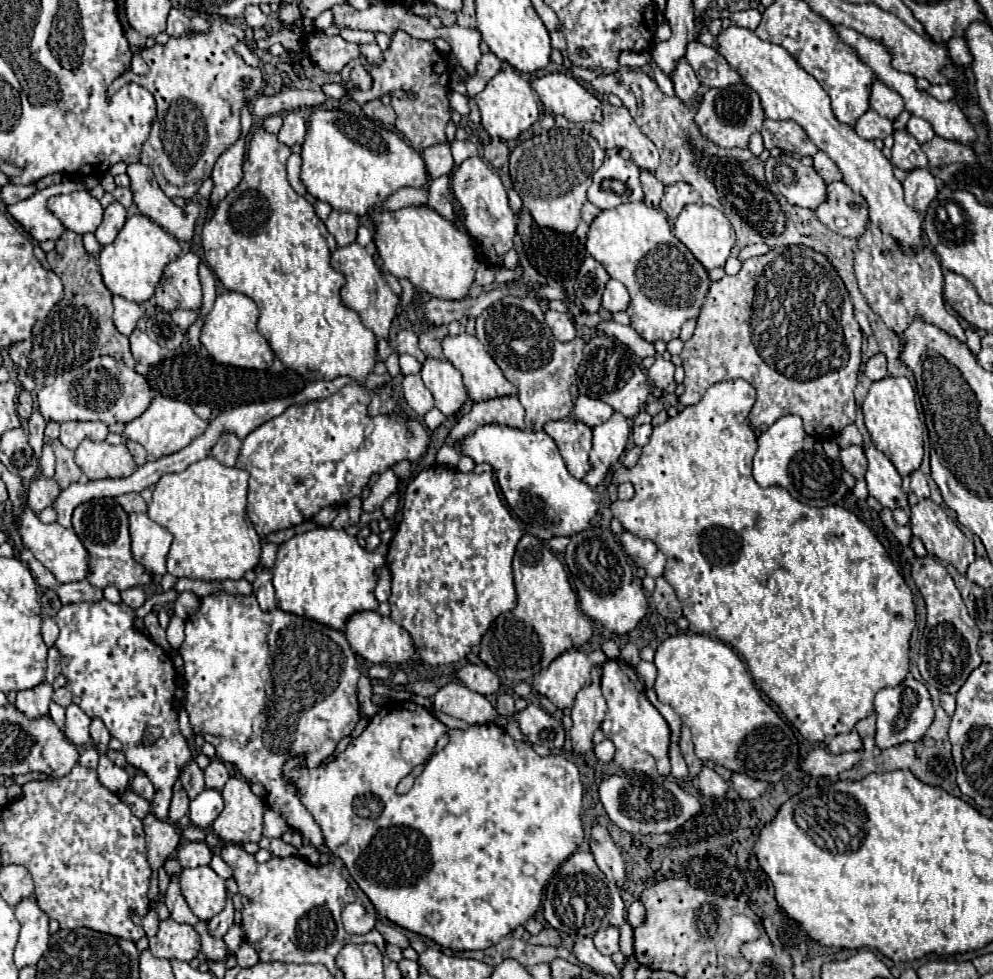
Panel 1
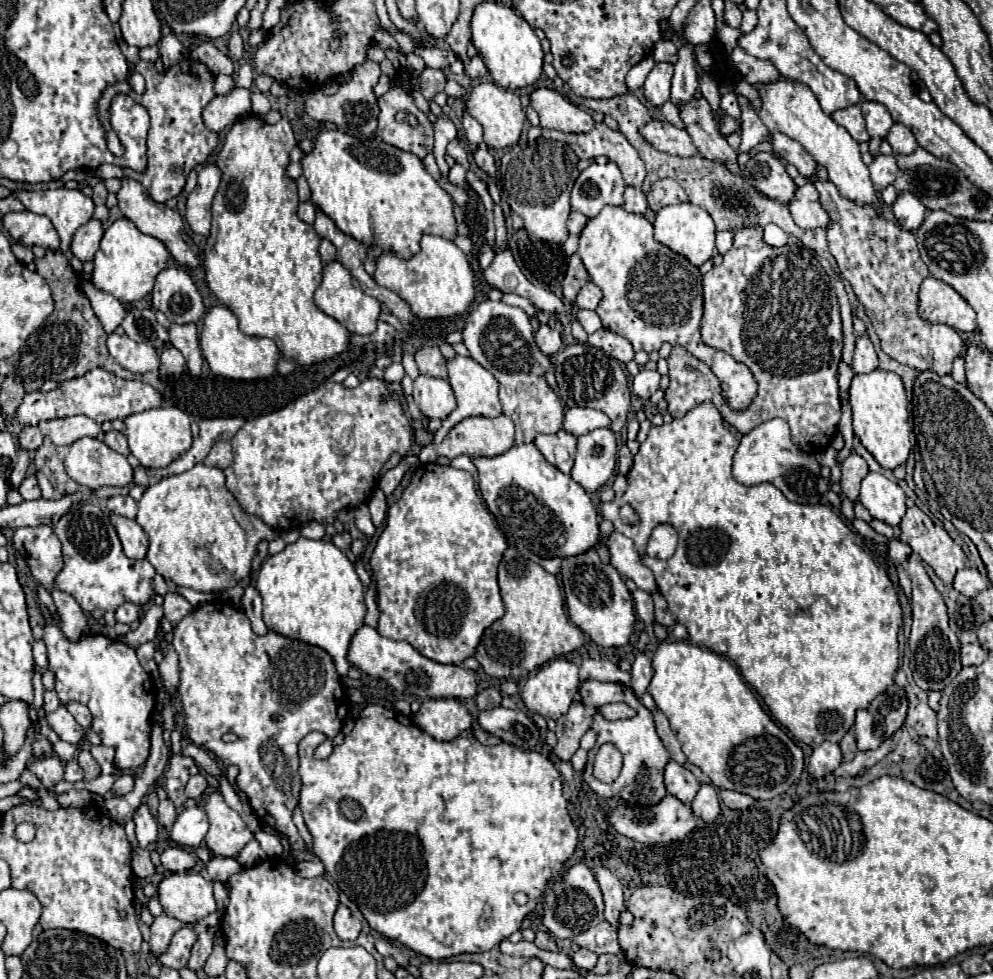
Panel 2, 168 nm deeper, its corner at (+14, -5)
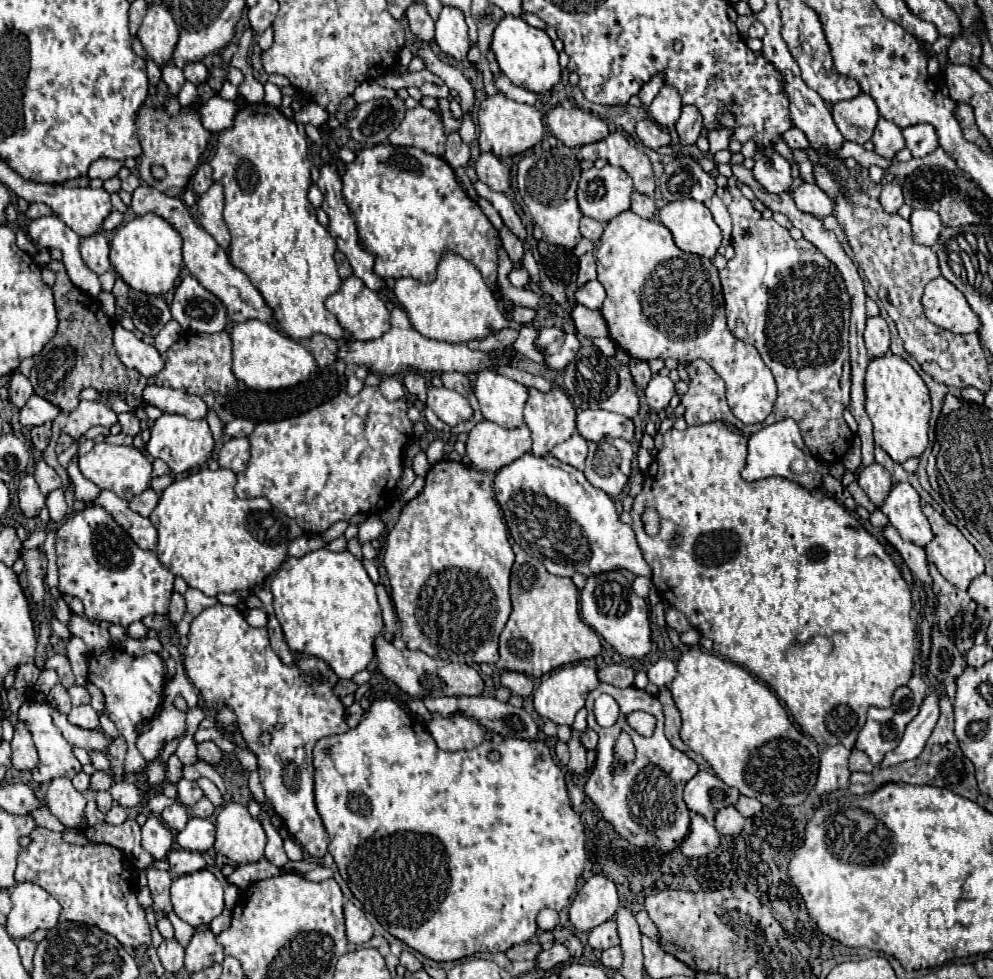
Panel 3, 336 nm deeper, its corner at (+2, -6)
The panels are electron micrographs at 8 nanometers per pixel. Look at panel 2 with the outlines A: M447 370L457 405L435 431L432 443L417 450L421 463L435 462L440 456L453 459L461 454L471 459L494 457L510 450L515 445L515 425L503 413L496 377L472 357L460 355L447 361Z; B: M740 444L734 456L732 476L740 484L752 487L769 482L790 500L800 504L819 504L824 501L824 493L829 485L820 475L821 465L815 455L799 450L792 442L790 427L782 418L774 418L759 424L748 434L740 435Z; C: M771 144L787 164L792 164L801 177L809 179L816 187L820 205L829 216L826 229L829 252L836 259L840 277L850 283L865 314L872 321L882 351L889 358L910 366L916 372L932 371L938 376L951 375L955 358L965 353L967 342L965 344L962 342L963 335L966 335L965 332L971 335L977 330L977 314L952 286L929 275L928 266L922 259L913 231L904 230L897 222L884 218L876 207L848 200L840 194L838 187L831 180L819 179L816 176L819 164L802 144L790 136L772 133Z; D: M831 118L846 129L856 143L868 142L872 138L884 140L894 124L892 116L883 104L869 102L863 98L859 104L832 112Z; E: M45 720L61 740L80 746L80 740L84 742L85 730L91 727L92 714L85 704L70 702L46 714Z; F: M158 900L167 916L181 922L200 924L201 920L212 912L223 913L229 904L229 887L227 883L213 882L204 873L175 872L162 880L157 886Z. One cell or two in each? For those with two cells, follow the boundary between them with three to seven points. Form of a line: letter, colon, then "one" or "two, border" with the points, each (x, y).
A: two, border (503, 413), (495, 417), (483, 415), (466, 417), (456, 423), (440, 443), (432, 443)
B: one
C: two, border (928, 274), (920, 283), (917, 291), (917, 313), (932, 323), (949, 325), (962, 335)
D: two, border (859, 102), (867, 134), (871, 138)
E: two, border (65, 705), (67, 711), (84, 731)
F: two, border (213, 883), (212, 894), (217, 910)

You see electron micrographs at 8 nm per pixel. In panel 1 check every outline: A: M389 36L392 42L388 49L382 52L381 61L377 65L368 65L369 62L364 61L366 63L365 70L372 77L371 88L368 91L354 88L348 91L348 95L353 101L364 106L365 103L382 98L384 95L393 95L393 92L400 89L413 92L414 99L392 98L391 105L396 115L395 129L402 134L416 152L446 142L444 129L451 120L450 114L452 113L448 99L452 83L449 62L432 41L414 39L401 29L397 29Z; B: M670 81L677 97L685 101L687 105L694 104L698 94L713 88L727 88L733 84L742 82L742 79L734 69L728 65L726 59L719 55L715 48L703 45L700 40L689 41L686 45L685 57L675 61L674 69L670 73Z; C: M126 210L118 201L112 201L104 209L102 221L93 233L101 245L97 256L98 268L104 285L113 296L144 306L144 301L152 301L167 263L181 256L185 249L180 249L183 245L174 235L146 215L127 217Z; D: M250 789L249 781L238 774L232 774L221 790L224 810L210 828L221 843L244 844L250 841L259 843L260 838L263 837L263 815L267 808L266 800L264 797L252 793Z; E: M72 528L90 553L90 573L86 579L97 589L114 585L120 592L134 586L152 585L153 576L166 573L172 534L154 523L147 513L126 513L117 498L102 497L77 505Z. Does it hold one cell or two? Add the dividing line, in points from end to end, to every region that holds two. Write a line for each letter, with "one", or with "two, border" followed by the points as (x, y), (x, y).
A: one
B: two, border (684, 58), (694, 71), (702, 90)
C: two, border (127, 217), (113, 240), (101, 246)
D: one
E: two, border (129, 514), (130, 552), (132, 557), (153, 575)

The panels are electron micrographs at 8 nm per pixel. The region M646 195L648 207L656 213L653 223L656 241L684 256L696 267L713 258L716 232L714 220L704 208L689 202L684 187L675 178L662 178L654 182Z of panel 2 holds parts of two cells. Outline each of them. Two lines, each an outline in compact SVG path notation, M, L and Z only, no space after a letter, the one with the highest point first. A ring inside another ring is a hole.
M662 178L651 184L647 195L647 204L650 210L660 210L662 206L676 205L689 202L689 198L675 178Z
M683 202L676 205L662 206L655 213L653 235L656 241L668 246L672 252L684 256L696 267L702 266L706 260L713 258L716 227L714 220L704 208L691 202Z

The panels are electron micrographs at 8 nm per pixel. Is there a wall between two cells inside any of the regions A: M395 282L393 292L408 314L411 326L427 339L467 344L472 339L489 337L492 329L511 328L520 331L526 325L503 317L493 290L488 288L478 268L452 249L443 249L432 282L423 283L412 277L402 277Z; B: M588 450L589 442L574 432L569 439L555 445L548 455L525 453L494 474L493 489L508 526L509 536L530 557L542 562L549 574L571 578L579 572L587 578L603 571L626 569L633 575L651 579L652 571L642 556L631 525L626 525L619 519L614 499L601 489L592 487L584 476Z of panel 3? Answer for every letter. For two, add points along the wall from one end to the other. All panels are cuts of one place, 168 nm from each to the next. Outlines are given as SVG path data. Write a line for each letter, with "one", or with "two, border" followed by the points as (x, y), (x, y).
A: one
B: two, border (549, 454), (566, 463), (582, 471)

